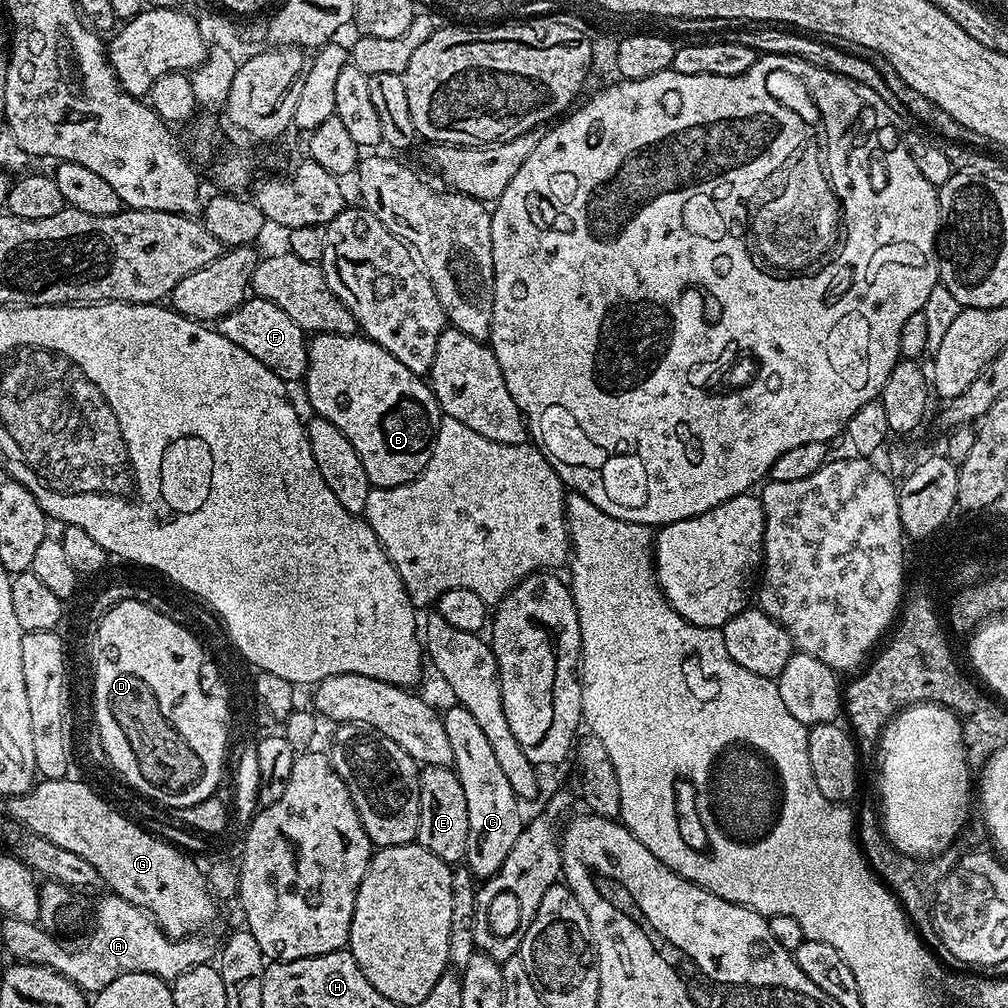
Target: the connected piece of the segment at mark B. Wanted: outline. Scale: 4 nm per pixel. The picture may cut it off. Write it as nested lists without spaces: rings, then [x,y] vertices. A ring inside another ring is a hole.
[[[360,334],[313,335],[302,387],[308,391],[311,411],[334,422],[350,438],[350,446],[354,446],[371,487],[402,486],[430,462],[442,415],[431,383],[424,376],[406,370],[394,354],[373,340]]]

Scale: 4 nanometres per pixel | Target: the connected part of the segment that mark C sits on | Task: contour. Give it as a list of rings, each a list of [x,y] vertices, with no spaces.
[[[453,703],[451,707],[443,709],[442,715],[446,738],[450,738],[451,767],[458,782],[462,782],[462,794],[466,794],[466,814],[470,818],[463,863],[473,877],[487,878],[496,875],[502,862],[506,862],[506,854],[514,850],[514,842],[518,842],[518,834],[524,829],[526,820],[520,817],[521,801],[514,794],[486,734],[478,727],[470,710],[458,703]]]

